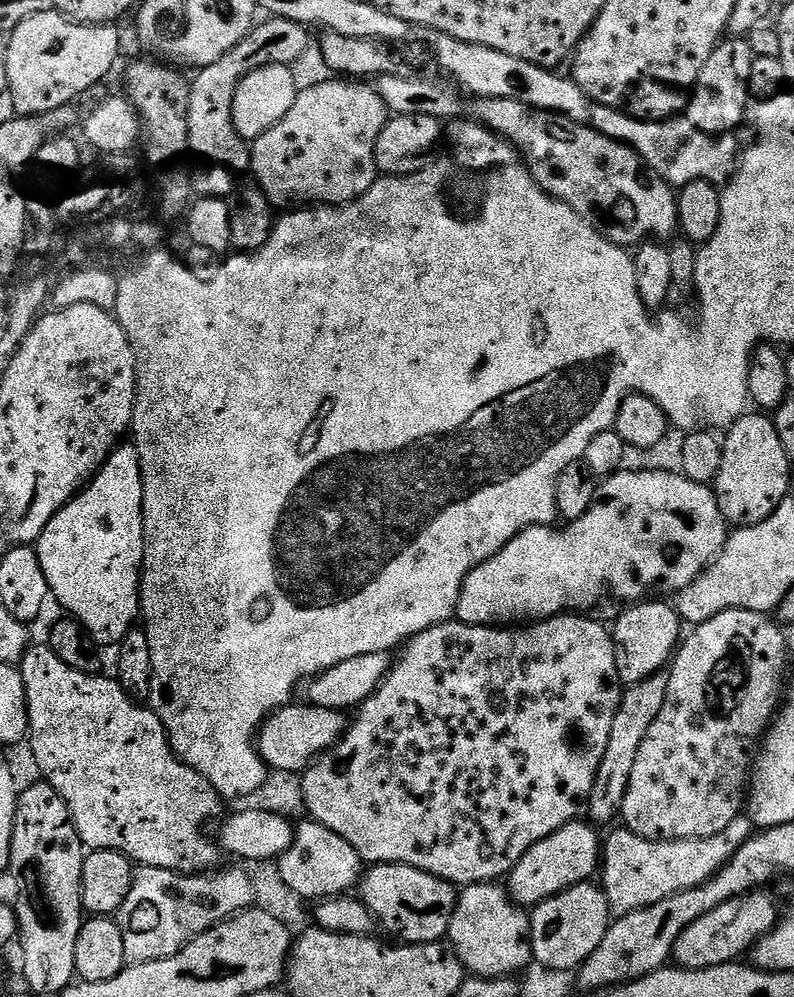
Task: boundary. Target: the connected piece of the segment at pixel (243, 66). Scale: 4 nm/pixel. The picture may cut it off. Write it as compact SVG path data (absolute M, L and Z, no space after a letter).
M268 18L265 24L257 23L249 32L246 38L242 38L242 42L238 42L238 46L234 46L234 50L230 50L226 54L222 54L222 58L218 58L218 62L210 62L210 66L199 69L191 77L190 83L192 89L190 90L190 102L188 103L188 152L190 156L196 159L196 173L191 173L190 183L194 189L197 197L203 198L206 196L219 196L221 198L228 198L237 191L238 183L236 179L239 178L240 172L247 173L250 168L250 148L249 145L240 137L238 130L234 130L234 118L232 117L232 103L234 102L234 90L238 90L238 82L242 82L242 78L246 78L246 74L250 74L254 70L258 70L267 64L286 64L289 66L295 65L295 60L300 60L308 52L308 32L309 29L305 25L299 24L296 20L281 20L279 18Z

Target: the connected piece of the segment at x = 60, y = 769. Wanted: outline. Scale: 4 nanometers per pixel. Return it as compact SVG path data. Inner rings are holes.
M44 642L37 648L29 647L18 667L22 682L26 682L27 747L32 747L32 756L44 775L41 777L66 802L85 849L114 850L137 865L171 872L200 874L215 869L221 849L200 827L219 814L222 797L172 751L164 723L151 707L133 700L111 675L88 676L66 666Z

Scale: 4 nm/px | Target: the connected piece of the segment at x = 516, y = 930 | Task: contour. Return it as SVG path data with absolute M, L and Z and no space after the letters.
M500 882L470 884L457 895L446 940L473 976L515 977L533 963L531 915L512 899L512 893Z

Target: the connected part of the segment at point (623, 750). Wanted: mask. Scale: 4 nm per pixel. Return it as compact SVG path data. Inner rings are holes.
M655 672L642 682L634 682L623 689L620 705L614 718L614 730L610 730L610 746L606 746L606 754L602 754L602 762L598 766L596 784L588 796L586 816L593 825L611 825L612 819L620 816L620 808L624 805L626 790L630 786L630 773L634 770L634 762L638 758L638 746L642 746L642 738L650 726L662 714L662 705L666 702L668 678L664 672Z

